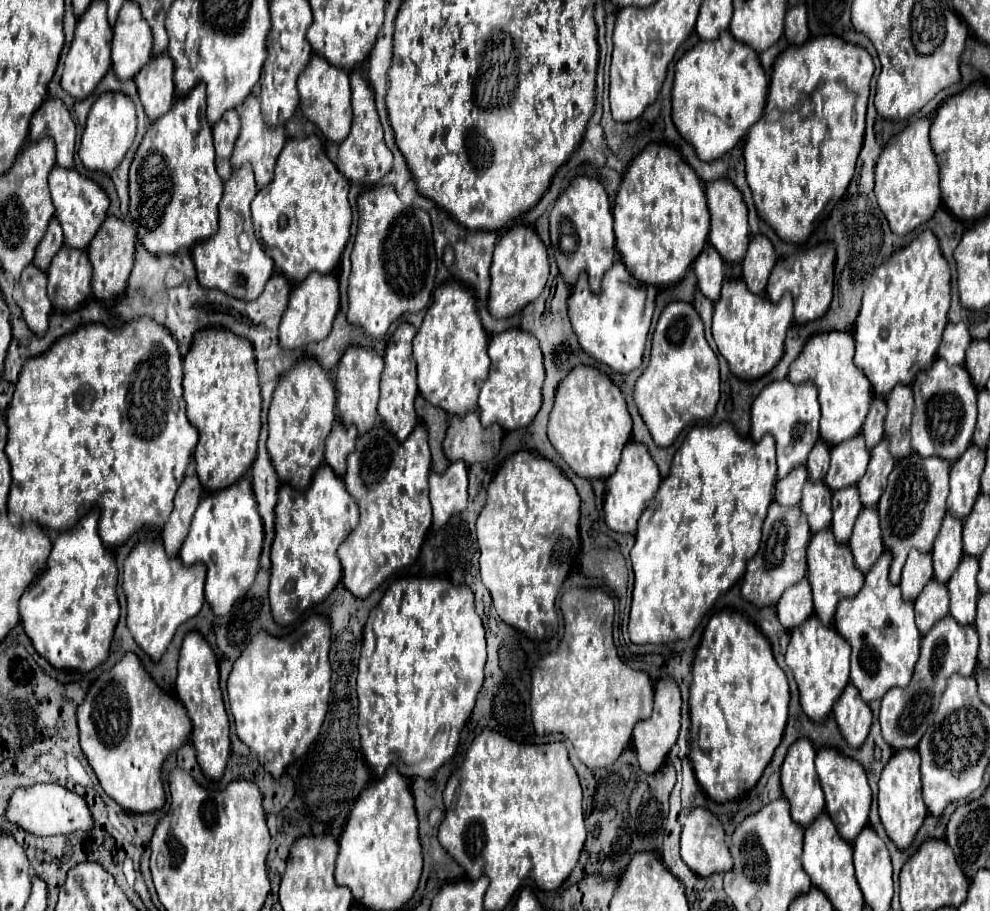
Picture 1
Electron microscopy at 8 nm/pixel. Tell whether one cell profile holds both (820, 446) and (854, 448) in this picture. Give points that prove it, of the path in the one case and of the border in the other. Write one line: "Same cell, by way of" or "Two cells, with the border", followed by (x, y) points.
Two cells, with the border (824, 481), (824, 478), (826, 477), (826, 474), (828, 473), (830, 467), (831, 447)

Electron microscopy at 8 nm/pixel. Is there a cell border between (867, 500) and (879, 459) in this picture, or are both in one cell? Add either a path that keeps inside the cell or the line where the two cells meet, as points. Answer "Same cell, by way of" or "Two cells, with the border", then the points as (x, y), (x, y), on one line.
Same cell, by way of (874, 480)

